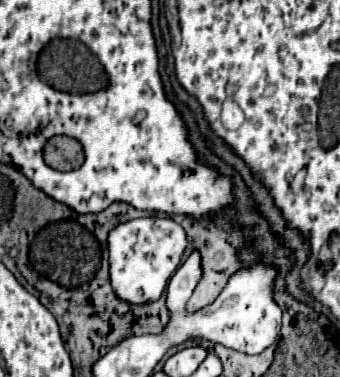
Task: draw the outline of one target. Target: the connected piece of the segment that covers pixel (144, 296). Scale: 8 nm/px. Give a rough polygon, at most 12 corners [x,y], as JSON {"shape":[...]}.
{"shape":[[171,218],[108,235],[120,301],[158,300],[188,247]]}

